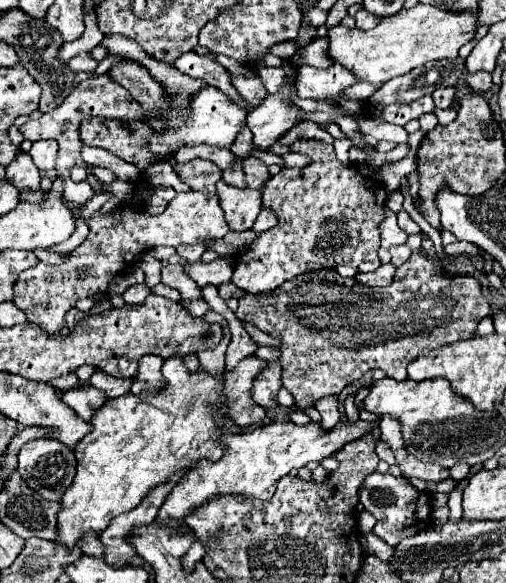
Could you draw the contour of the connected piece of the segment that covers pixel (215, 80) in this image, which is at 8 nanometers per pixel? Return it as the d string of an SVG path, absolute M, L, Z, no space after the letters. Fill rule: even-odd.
M187 52L185 56L179 56L173 64L179 72L191 76L191 78L201 78L205 80L209 86L219 88L221 92L225 92L235 104L249 108L249 104L239 96L239 92L233 88L229 72L215 60L209 60L205 56L197 56L195 52Z

